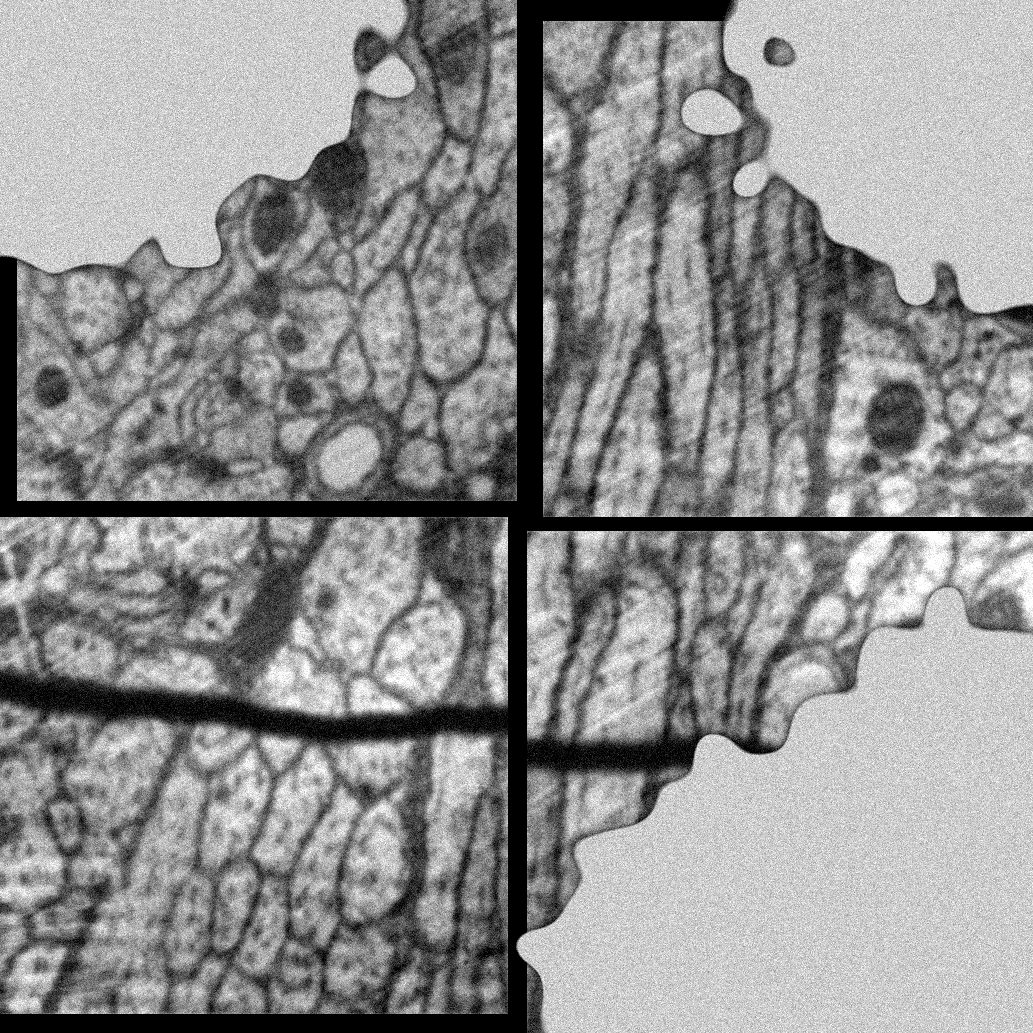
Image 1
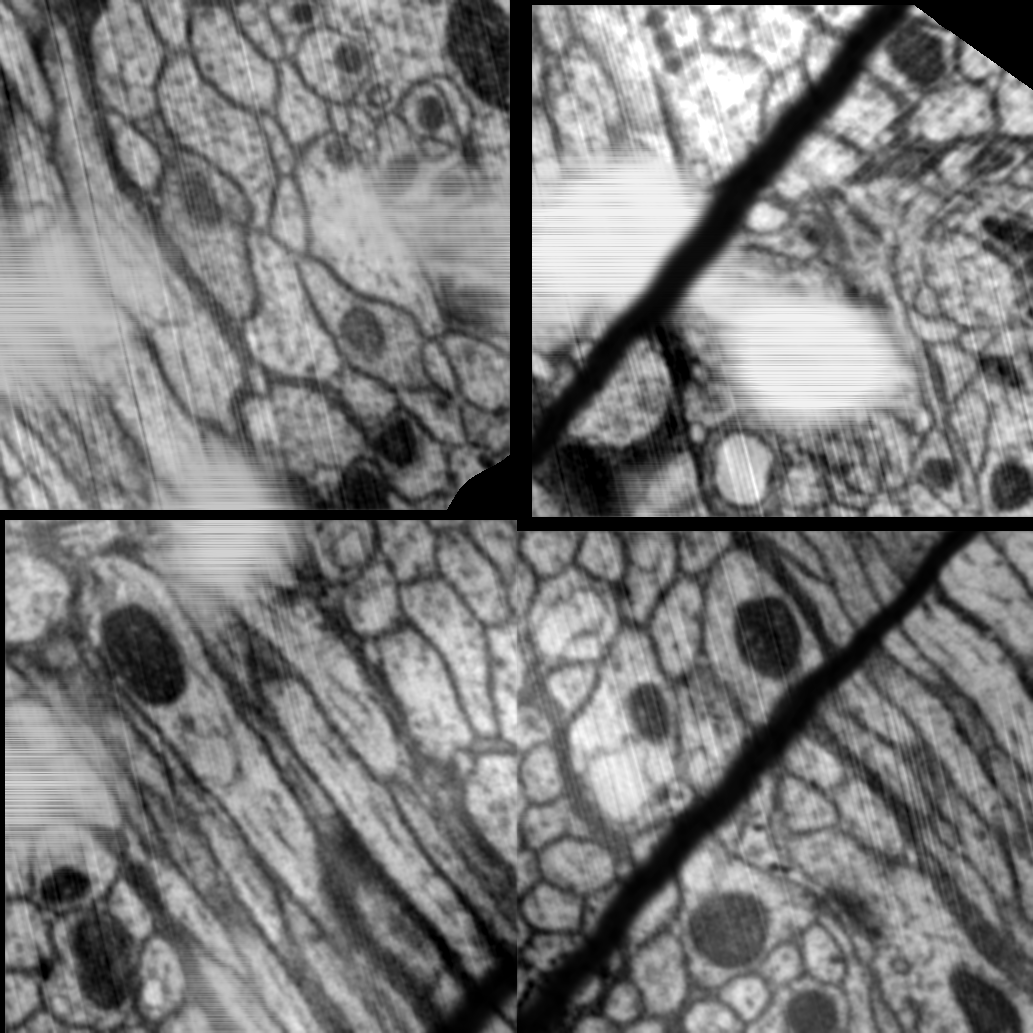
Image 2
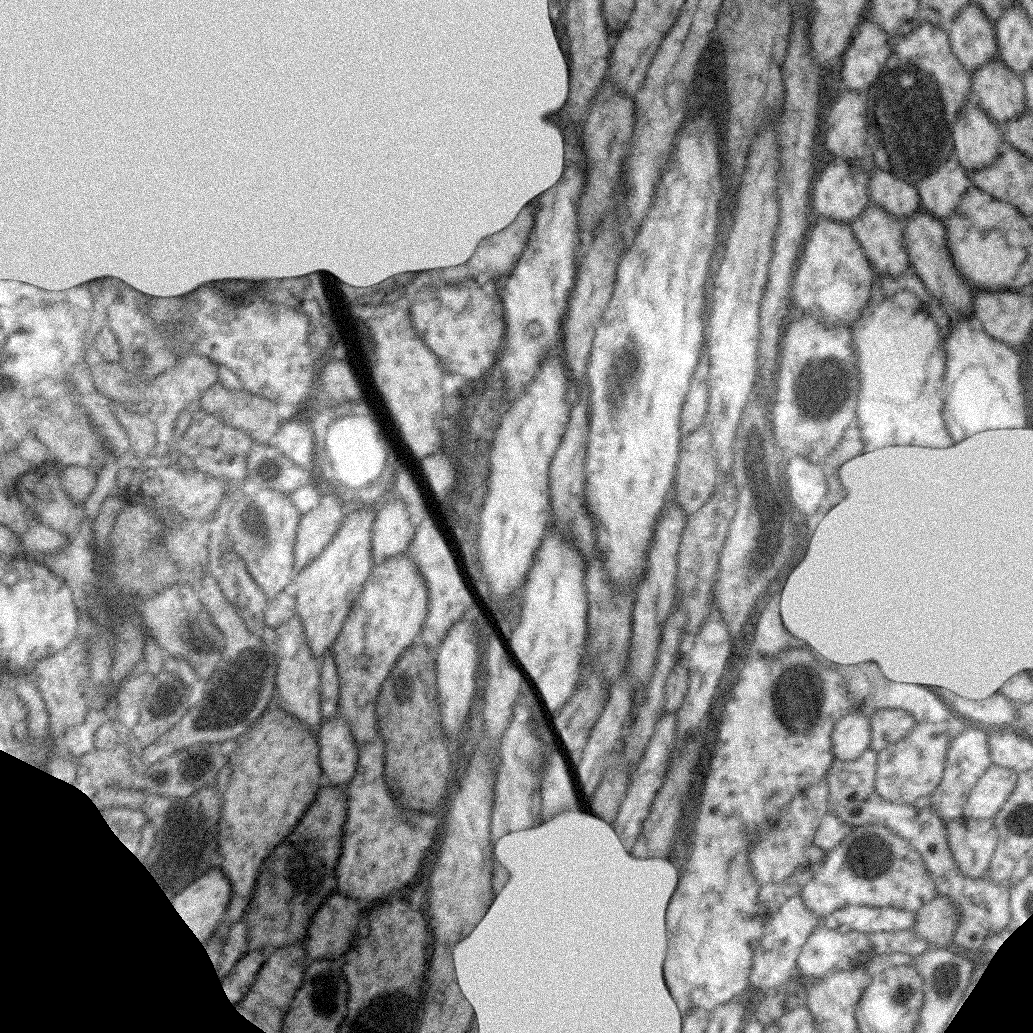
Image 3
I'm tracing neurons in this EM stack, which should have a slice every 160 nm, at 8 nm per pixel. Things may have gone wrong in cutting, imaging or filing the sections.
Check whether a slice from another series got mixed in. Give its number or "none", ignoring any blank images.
none

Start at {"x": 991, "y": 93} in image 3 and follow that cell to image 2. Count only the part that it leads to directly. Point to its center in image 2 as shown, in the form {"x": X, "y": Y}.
{"x": 16, "y": 996}

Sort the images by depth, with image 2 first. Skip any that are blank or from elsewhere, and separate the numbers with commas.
2, 1, 3

